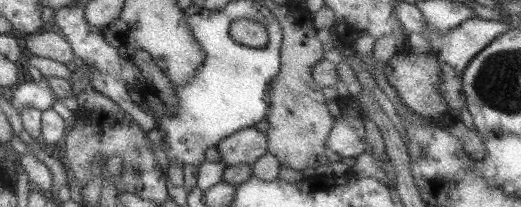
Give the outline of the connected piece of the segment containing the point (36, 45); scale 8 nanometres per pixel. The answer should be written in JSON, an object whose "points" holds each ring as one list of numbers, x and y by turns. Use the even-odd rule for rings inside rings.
{"points":[[55,32,32,33,20,36,20,39,26,44,30,54,50,58,63,64,71,62,74,58,69,42]]}

